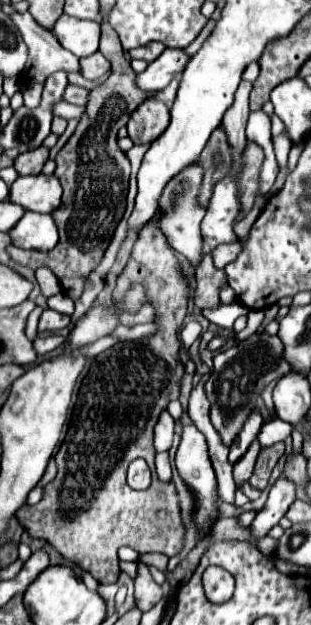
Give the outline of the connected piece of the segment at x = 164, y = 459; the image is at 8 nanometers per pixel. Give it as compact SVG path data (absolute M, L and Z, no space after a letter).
M159 453L157 459L155 459L155 465L157 465L157 477L159 477L159 481L169 483L169 481L171 481L171 463L169 463L169 453Z

